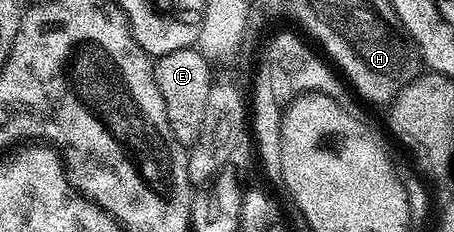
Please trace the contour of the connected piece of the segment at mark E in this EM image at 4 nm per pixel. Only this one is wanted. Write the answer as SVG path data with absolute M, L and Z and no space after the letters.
M192 46L173 50L154 61L155 81L157 90L161 90L161 98L165 98L165 118L169 118L169 130L173 130L173 138L177 138L177 142L181 142L185 146L197 142L197 138L201 134L201 122L205 122L205 102L209 102L209 90L213 83L211 68L207 65L206 59L208 60L208 57L198 47Z

